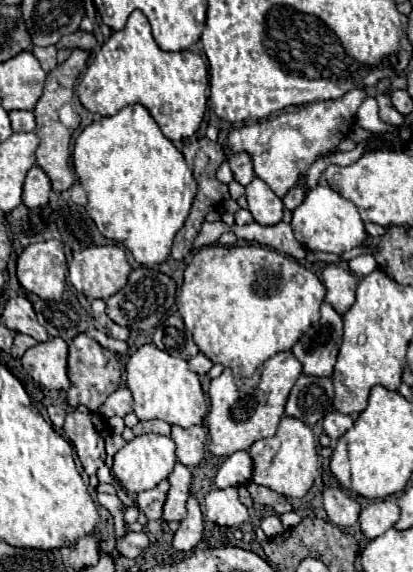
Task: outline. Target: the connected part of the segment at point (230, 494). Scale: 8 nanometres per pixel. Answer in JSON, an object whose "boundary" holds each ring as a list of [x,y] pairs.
{"boundary":[[[235,488],[211,490],[205,496],[205,506],[207,506],[207,518],[219,526],[241,526],[249,516]]]}

